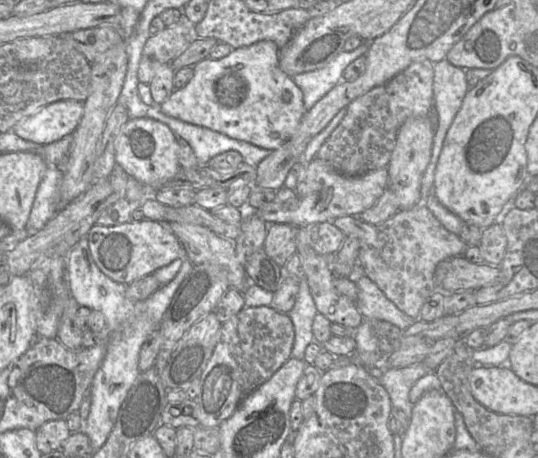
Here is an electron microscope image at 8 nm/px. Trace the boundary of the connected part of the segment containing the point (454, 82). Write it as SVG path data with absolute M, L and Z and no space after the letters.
M443 59L433 63L433 109L437 117L430 162L421 180L422 201L434 193L435 170L446 133L470 86L466 71Z

